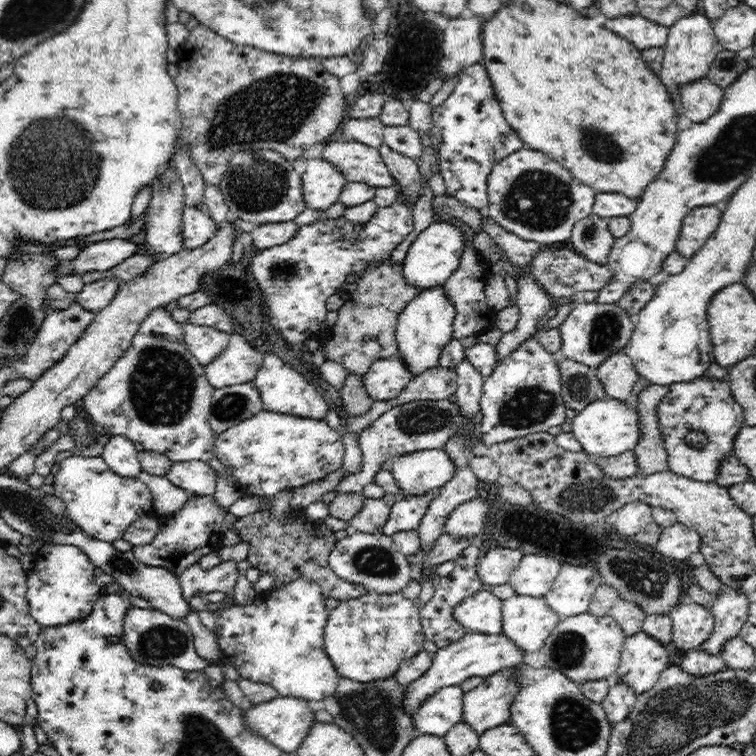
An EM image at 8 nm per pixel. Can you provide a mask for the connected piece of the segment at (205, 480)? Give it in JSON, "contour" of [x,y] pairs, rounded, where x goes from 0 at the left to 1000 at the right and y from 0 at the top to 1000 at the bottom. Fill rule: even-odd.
{"contour":[[[254,608],[228,612],[218,631],[241,648],[266,655],[282,655],[286,648],[286,623],[275,611]]]}

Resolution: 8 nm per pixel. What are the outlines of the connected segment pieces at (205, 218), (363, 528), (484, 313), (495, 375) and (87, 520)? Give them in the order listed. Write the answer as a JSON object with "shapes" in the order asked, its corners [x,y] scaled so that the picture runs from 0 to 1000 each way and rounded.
{"shapes":[[[[271,271],[267,274],[246,274],[241,282],[241,313],[243,328],[258,329],[272,323],[282,315],[290,298],[274,280]]],[[[483,657],[480,671],[462,688],[462,701],[478,705],[505,705],[517,669],[508,660]]],[[[582,280],[575,284],[574,291],[574,294],[591,294],[597,299],[608,302],[615,316],[614,333],[608,339],[606,354],[587,376],[589,389],[603,410],[603,418],[601,418],[601,426],[598,426],[598,431],[601,433],[599,446],[603,448],[614,447],[615,444],[632,446],[643,439],[643,437],[651,437],[656,431],[659,413],[648,409],[646,401],[643,401],[642,378],[647,362],[644,354],[638,354],[638,351],[635,352],[635,339],[626,327],[630,307],[624,306],[619,298],[614,298],[607,288],[591,288]]],[[[708,447],[688,454],[671,472],[655,484],[648,497],[642,499],[635,530],[634,571],[639,587],[651,591],[675,581],[690,579],[709,570],[722,571],[730,563],[753,557],[749,552],[749,533],[743,524],[742,495],[738,487],[741,471],[728,468]]],[[[95,602],[85,607],[77,616],[73,618],[73,634],[70,636],[71,651],[77,659],[83,661],[86,667],[86,683],[90,683],[98,692],[99,696],[104,696],[107,702],[119,710],[126,710],[132,713],[135,717],[149,718],[152,714],[156,714],[163,708],[163,704],[179,689],[188,684],[205,684],[204,671],[201,671],[201,655],[198,653],[198,647],[193,644],[183,631],[161,631],[156,630],[134,603],[102,603]]]]}

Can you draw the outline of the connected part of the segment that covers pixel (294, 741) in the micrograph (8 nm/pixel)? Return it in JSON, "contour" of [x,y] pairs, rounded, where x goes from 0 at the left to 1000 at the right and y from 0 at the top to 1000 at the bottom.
{"contour":[[[369,919],[356,929],[349,929],[333,934],[329,939],[323,939],[325,962],[344,970],[344,975],[354,978],[361,985],[380,996],[389,996],[397,989],[397,984],[402,981],[402,976],[407,974],[407,968],[413,963],[413,958],[419,955],[415,950],[418,933],[398,926],[398,923]]]}

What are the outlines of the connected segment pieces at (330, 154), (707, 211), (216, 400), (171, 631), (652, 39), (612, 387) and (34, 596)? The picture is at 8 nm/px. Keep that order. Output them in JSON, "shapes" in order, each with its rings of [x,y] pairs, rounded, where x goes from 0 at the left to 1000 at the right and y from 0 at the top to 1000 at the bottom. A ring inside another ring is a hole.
{"shapes":[[[[474,187],[438,188],[429,192],[426,209],[434,212],[460,241],[480,241],[492,247],[522,247],[522,238],[509,220],[501,197]]],[[[926,272],[915,276],[903,288],[902,306],[894,321],[899,337],[914,341],[950,303],[955,279],[944,272]]],[[[336,504],[284,515],[279,526],[276,560],[287,574],[312,563],[348,541]]],[[[172,803],[163,823],[164,856],[180,876],[193,881],[228,881],[246,889],[270,888],[278,877],[267,872],[257,852],[257,840],[249,825],[228,817],[213,807]]],[[[845,19],[796,25],[799,25],[802,38],[831,52],[848,67],[881,61],[884,36],[870,32],[868,28],[857,26]]],[[[824,463],[810,468],[804,476],[799,476],[790,485],[790,499],[806,526],[815,529],[828,529],[835,525],[839,508],[845,500],[845,495],[839,487],[836,475]]],[[[60,718],[44,734],[44,749],[36,758],[33,783],[42,817],[58,831],[87,823],[101,823],[122,810],[127,792],[138,786],[124,771],[127,761],[119,739],[98,721]]]]}

